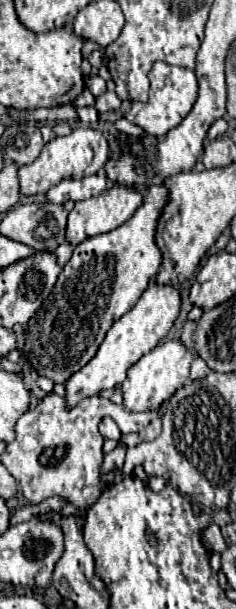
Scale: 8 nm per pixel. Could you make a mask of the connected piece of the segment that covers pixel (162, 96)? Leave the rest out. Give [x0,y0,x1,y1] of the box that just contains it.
[125,63,197,137]

